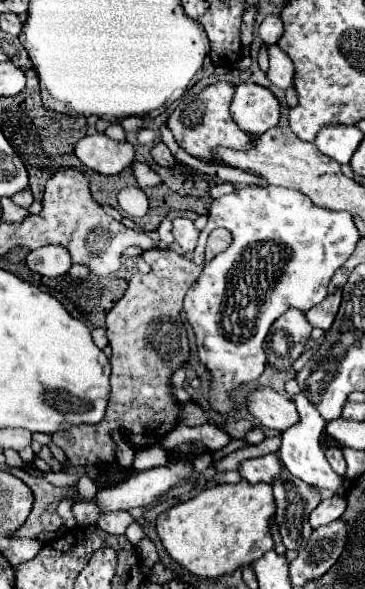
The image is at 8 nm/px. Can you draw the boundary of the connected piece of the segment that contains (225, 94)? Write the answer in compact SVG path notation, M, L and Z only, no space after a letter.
M219 81L219 83L211 83L207 85L199 95L181 99L175 107L175 111L169 115L167 119L167 127L171 129L177 145L181 149L185 149L189 155L193 155L195 159L203 161L203 163L211 163L211 165L225 165L223 161L217 163L213 151L217 147L229 147L235 151L247 151L255 145L255 141L259 139L257 135L249 135L247 131L243 131L231 117L229 113L229 105L231 105L231 97L233 97L235 87L227 81Z

